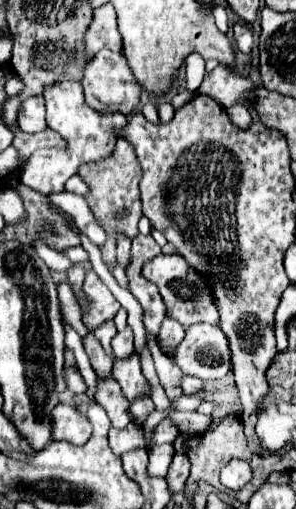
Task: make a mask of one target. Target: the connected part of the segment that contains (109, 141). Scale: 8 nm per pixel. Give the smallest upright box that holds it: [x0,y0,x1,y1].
[20,81,127,195]

